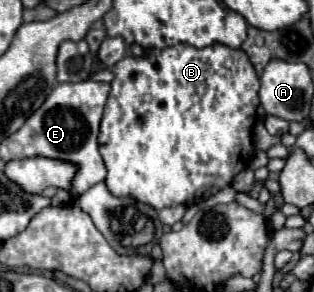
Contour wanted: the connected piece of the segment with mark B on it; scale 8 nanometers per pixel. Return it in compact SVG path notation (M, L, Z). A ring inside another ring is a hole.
M177 43L177 45L165 47L165 49L149 47L149 49L145 49L145 55L141 55L141 57L135 57L135 55L123 57L119 63L115 63L115 67L111 67L111 73L113 73L113 81L111 81L111 93L109 93L109 101L105 105L103 121L101 121L99 151L101 151L101 157L107 167L105 183L115 197L135 197L137 201L143 201L157 211L163 207L193 205L193 203L201 203L201 201L209 199L223 187L231 185L235 175L247 167L245 149L253 149L253 125L255 125L257 107L259 107L259 97L257 97L259 79L257 79L253 63L249 61L249 57L243 49L233 49L233 47L227 47L221 43L213 43L203 49L197 49L187 43Z

